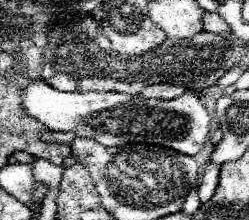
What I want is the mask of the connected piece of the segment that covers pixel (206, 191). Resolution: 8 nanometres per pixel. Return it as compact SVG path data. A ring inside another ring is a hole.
M208 160L206 168L204 168L204 174L202 174L200 188L198 188L200 202L208 202L208 198L214 196L214 190L218 186L218 174L220 174L220 166L216 166L212 160Z

